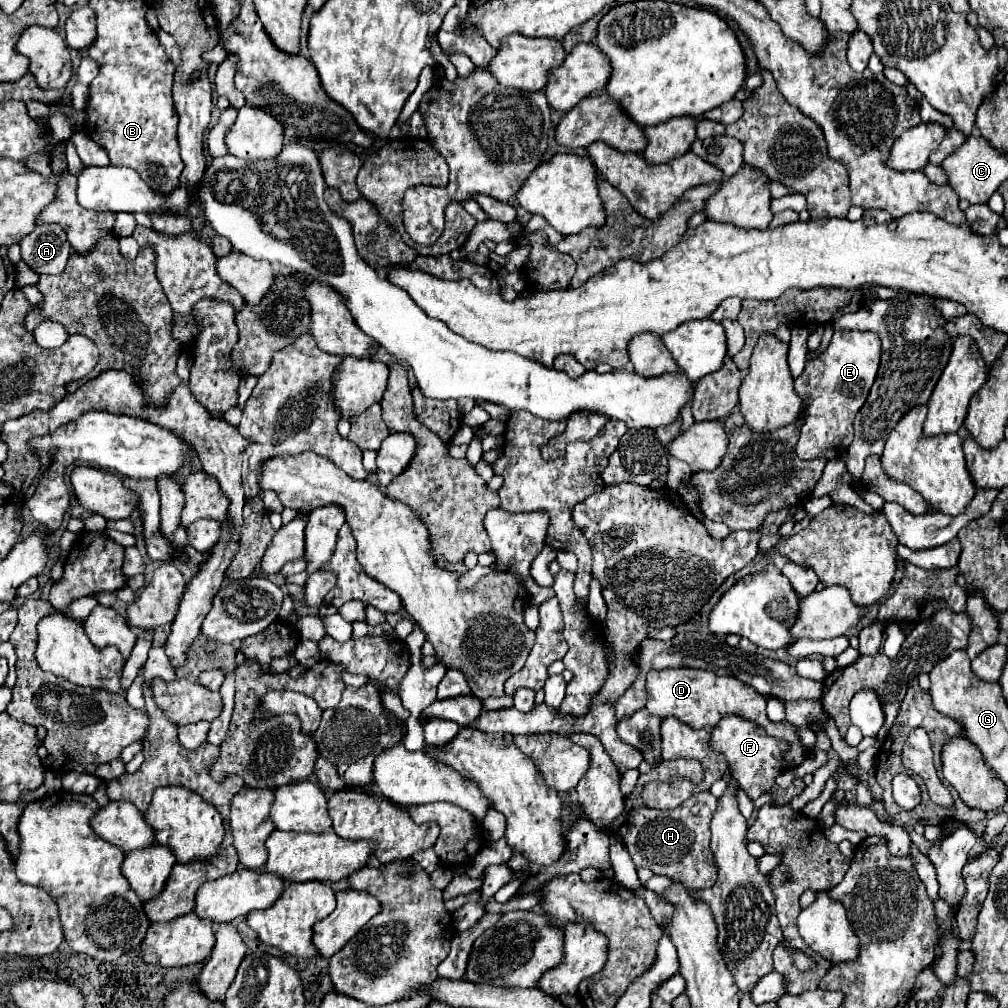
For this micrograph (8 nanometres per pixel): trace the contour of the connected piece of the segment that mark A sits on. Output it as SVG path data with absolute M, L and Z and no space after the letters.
M56 224L36 226L34 232L22 238L18 244L22 260L36 274L62 274L72 254L72 246L66 240L64 230L60 230Z

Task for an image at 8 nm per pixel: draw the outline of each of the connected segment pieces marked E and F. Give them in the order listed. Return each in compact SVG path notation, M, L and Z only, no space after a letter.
M836 330L830 346L814 360L808 360L804 374L796 378L794 388L804 400L804 426L796 446L802 460L840 458L854 438L854 416L864 406L880 366L882 344L876 332Z
M736 714L724 716L718 722L718 726L714 726L710 746L714 750L726 754L730 776L738 780L740 788L752 800L756 800L760 794L764 794L764 792L768 792L768 790L772 790L776 786L776 776L784 770L782 758L788 752L788 742L786 740L768 736L762 726L758 726L756 722L744 720L744 718L736 716Z

